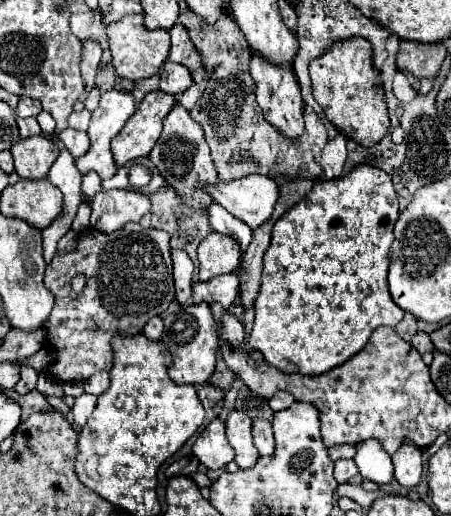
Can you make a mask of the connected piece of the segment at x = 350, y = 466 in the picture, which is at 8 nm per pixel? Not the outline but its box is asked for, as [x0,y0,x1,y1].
[335,459,359,483]

